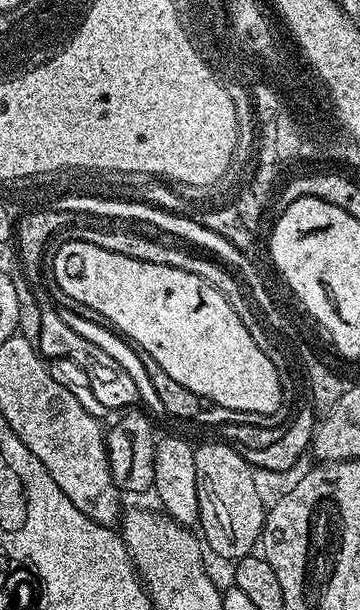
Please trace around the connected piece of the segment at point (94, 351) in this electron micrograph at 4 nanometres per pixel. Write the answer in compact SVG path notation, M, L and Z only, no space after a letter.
M45 295L38 301L37 311L35 346L46 360L70 359L94 383L94 393L106 395L115 406L121 407L120 409L128 408L132 404L129 402L138 398L135 381L131 381L131 377L127 377L127 369L123 369L119 365L119 361L107 357L107 353L103 353L103 349L99 349L99 345L91 345L91 341L87 341L87 337L79 337L79 333L75 333L75 329L71 329L71 325L67 325L67 321L63 321L61 311L53 304L51 296Z

